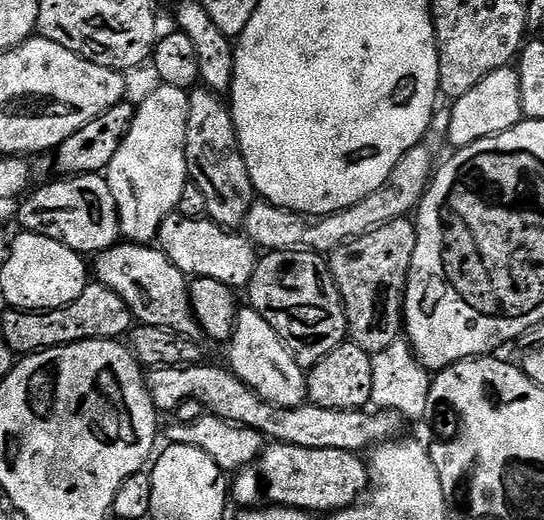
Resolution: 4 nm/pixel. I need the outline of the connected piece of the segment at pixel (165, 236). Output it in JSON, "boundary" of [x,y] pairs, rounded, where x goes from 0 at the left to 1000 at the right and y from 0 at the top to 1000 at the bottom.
{"boundary":[[[327,404],[316,408],[303,427],[296,427],[289,475],[346,535],[393,535],[397,542],[414,542],[414,550],[434,558],[452,556],[465,535],[472,485],[461,463],[452,452],[414,440],[379,419],[340,419]]]}

